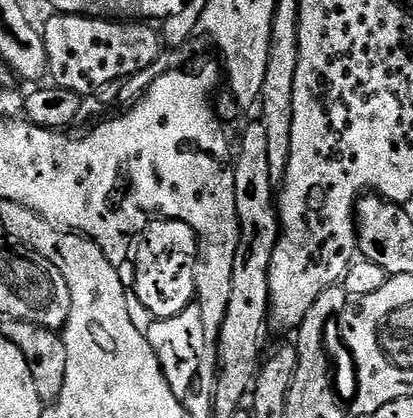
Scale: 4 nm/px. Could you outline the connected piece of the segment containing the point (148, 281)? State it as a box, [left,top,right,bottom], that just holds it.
[128,221,199,320]

